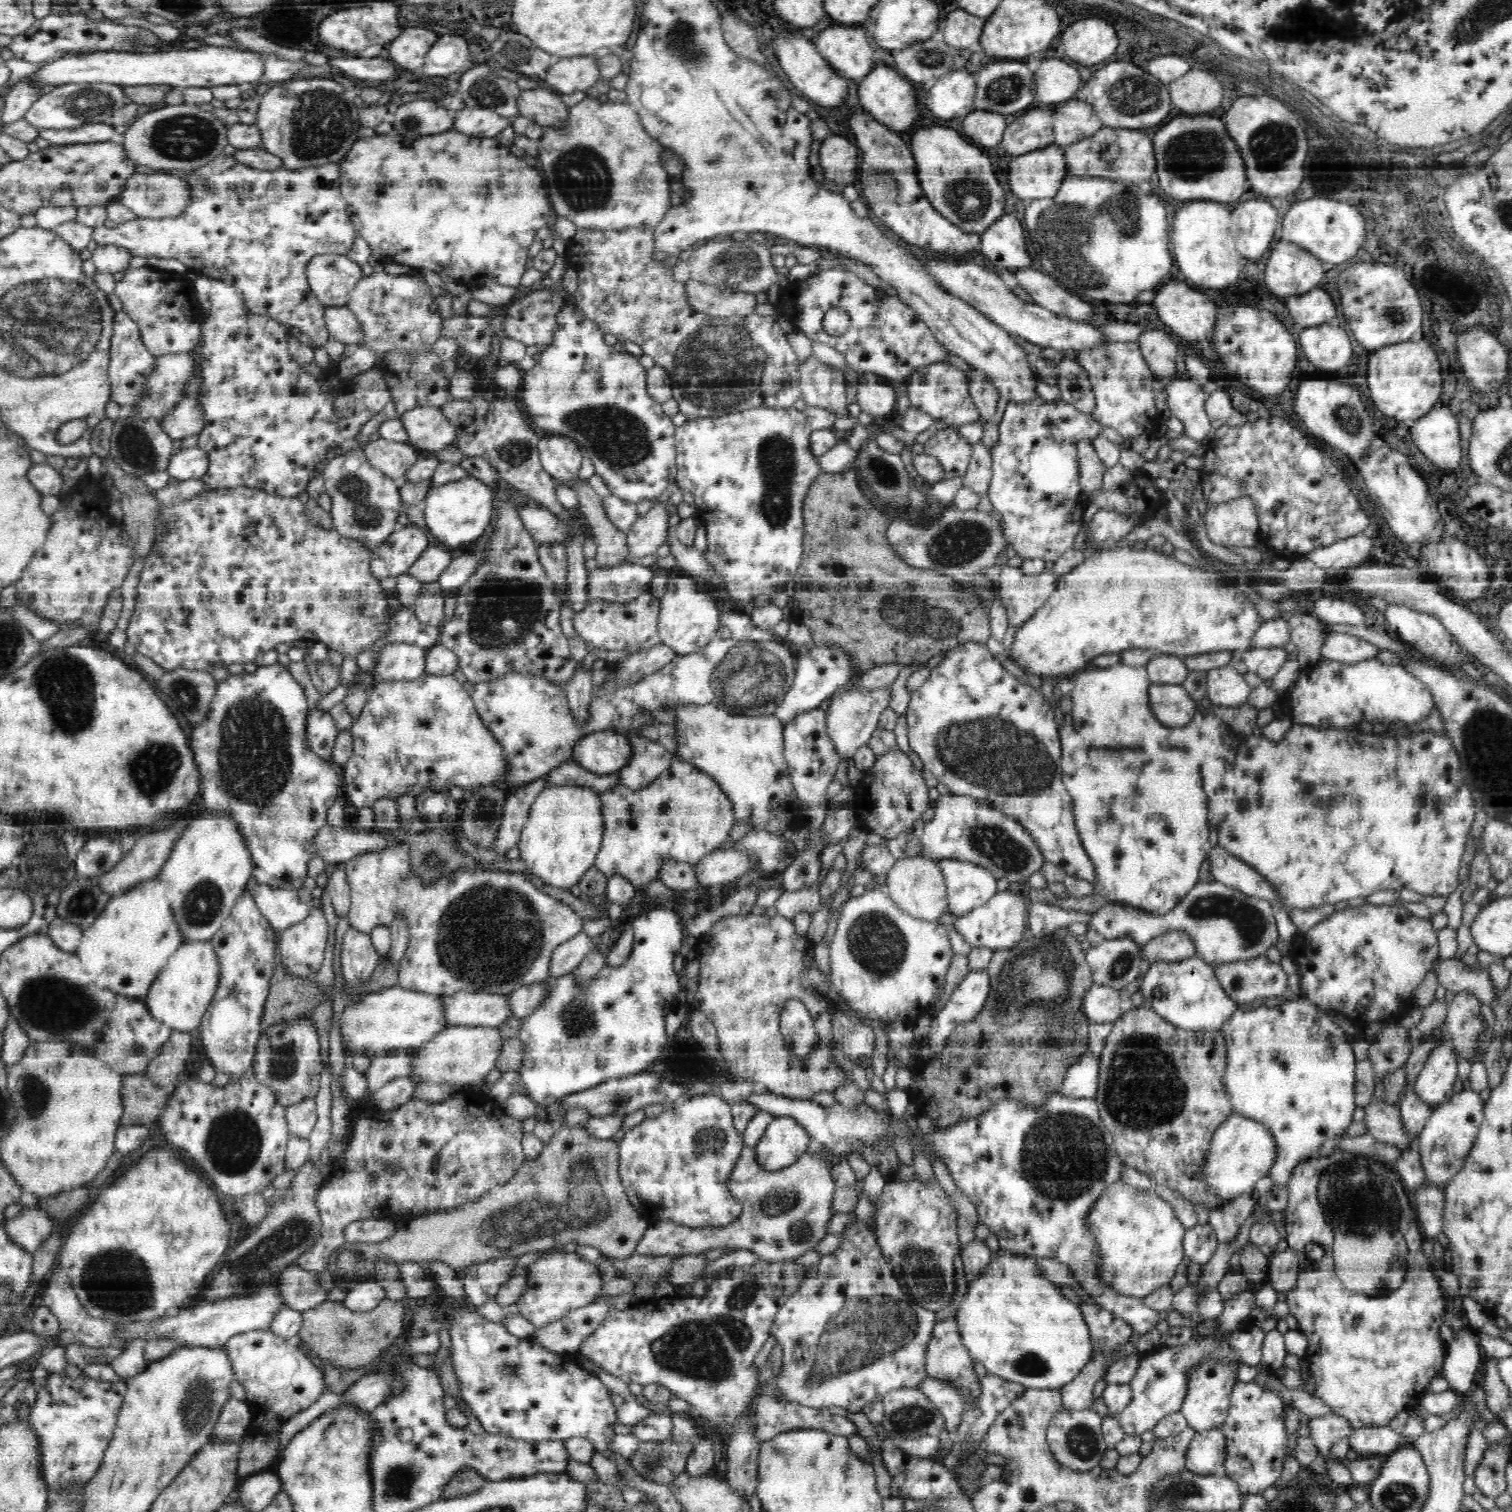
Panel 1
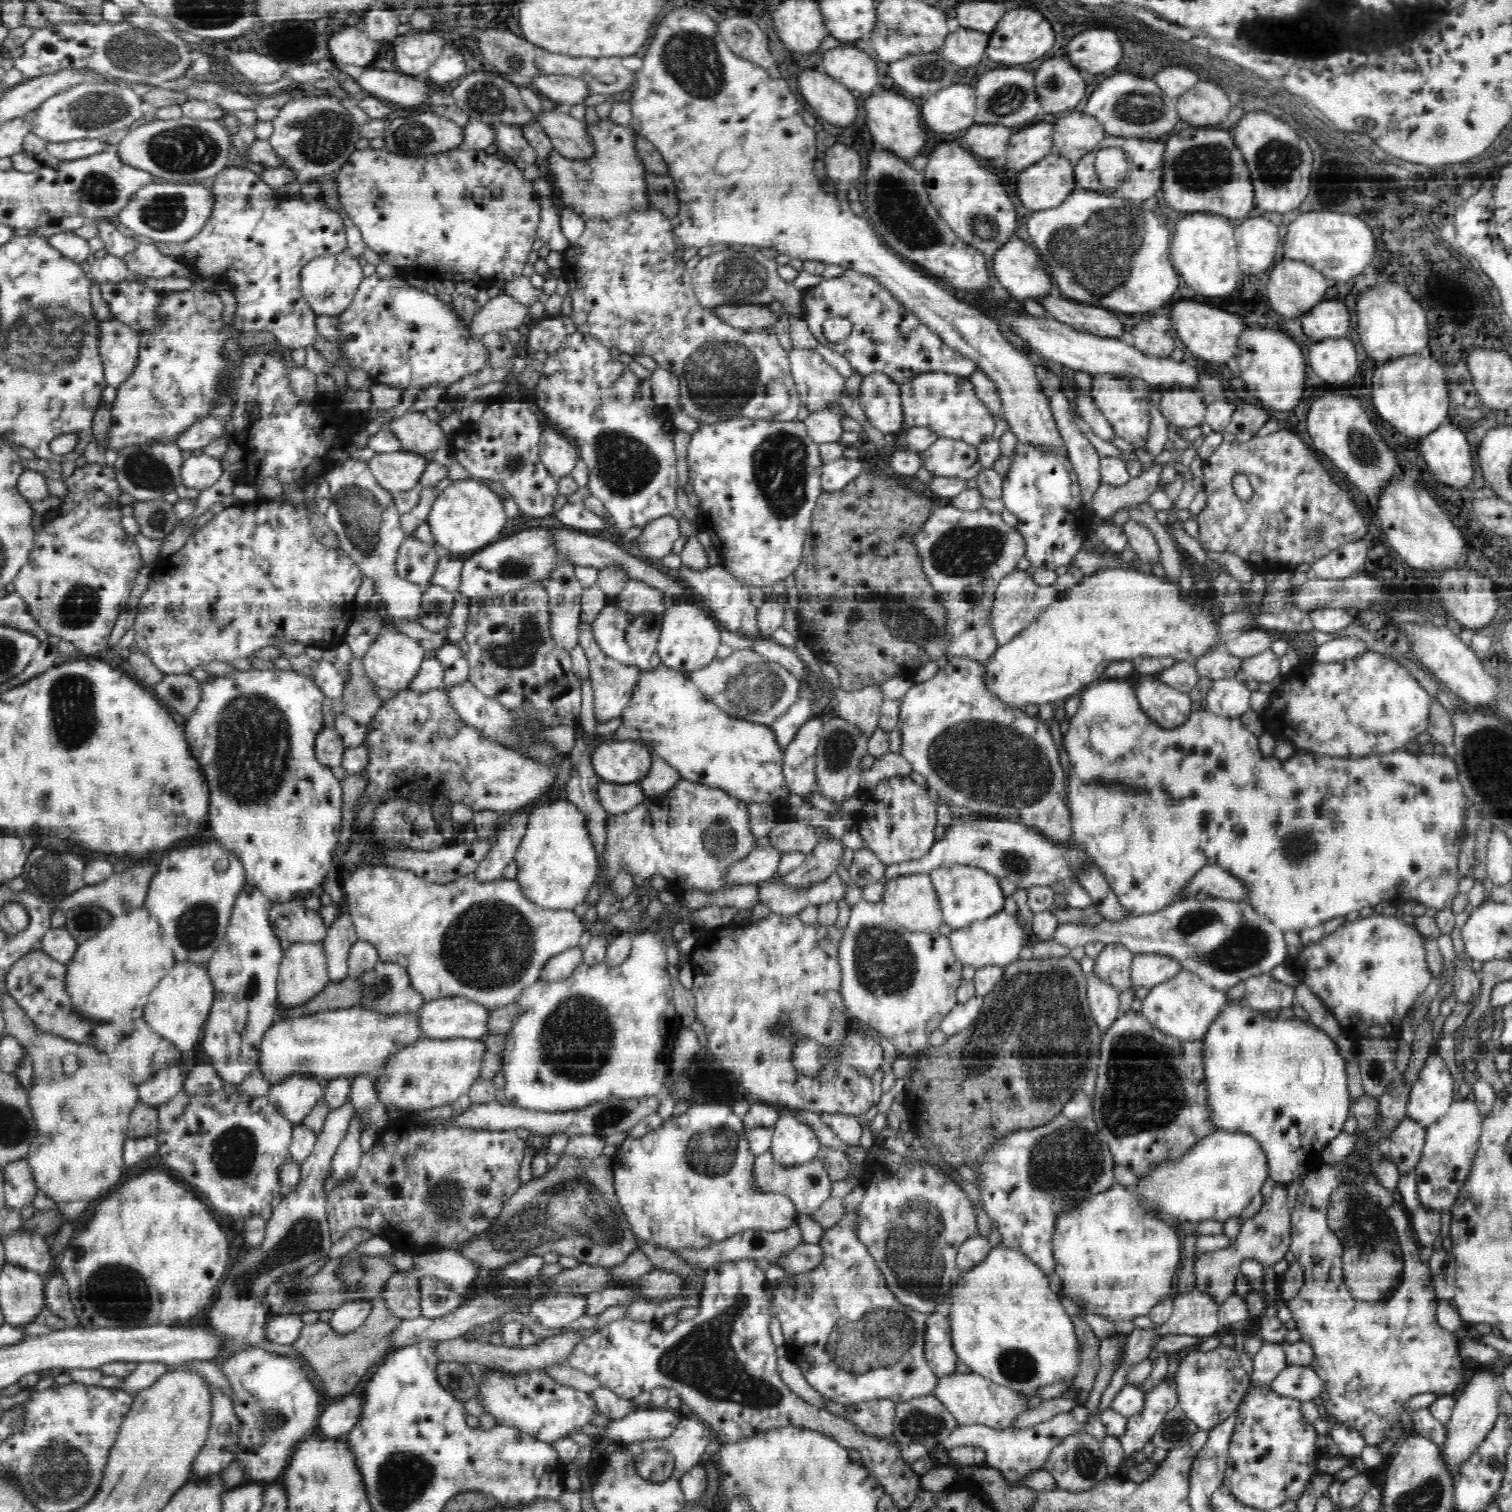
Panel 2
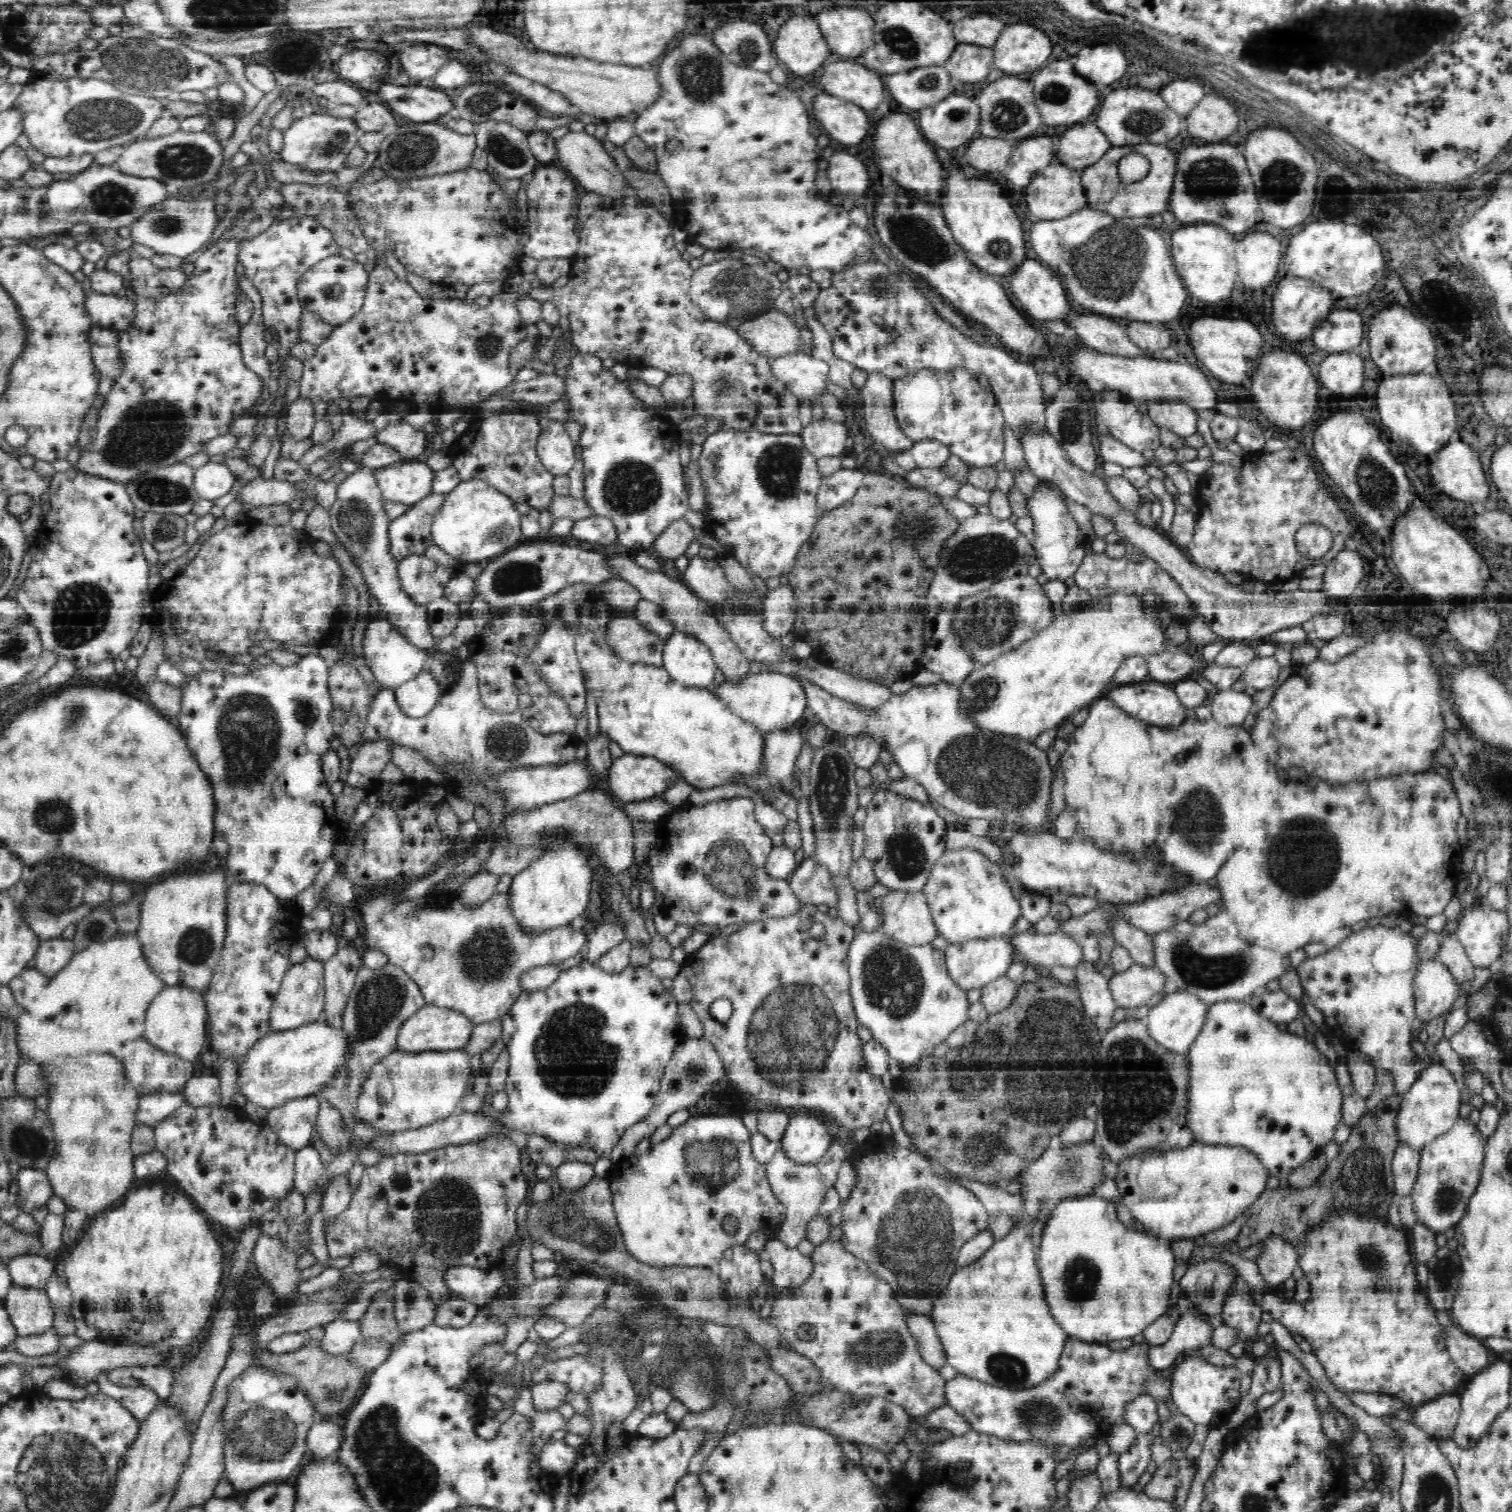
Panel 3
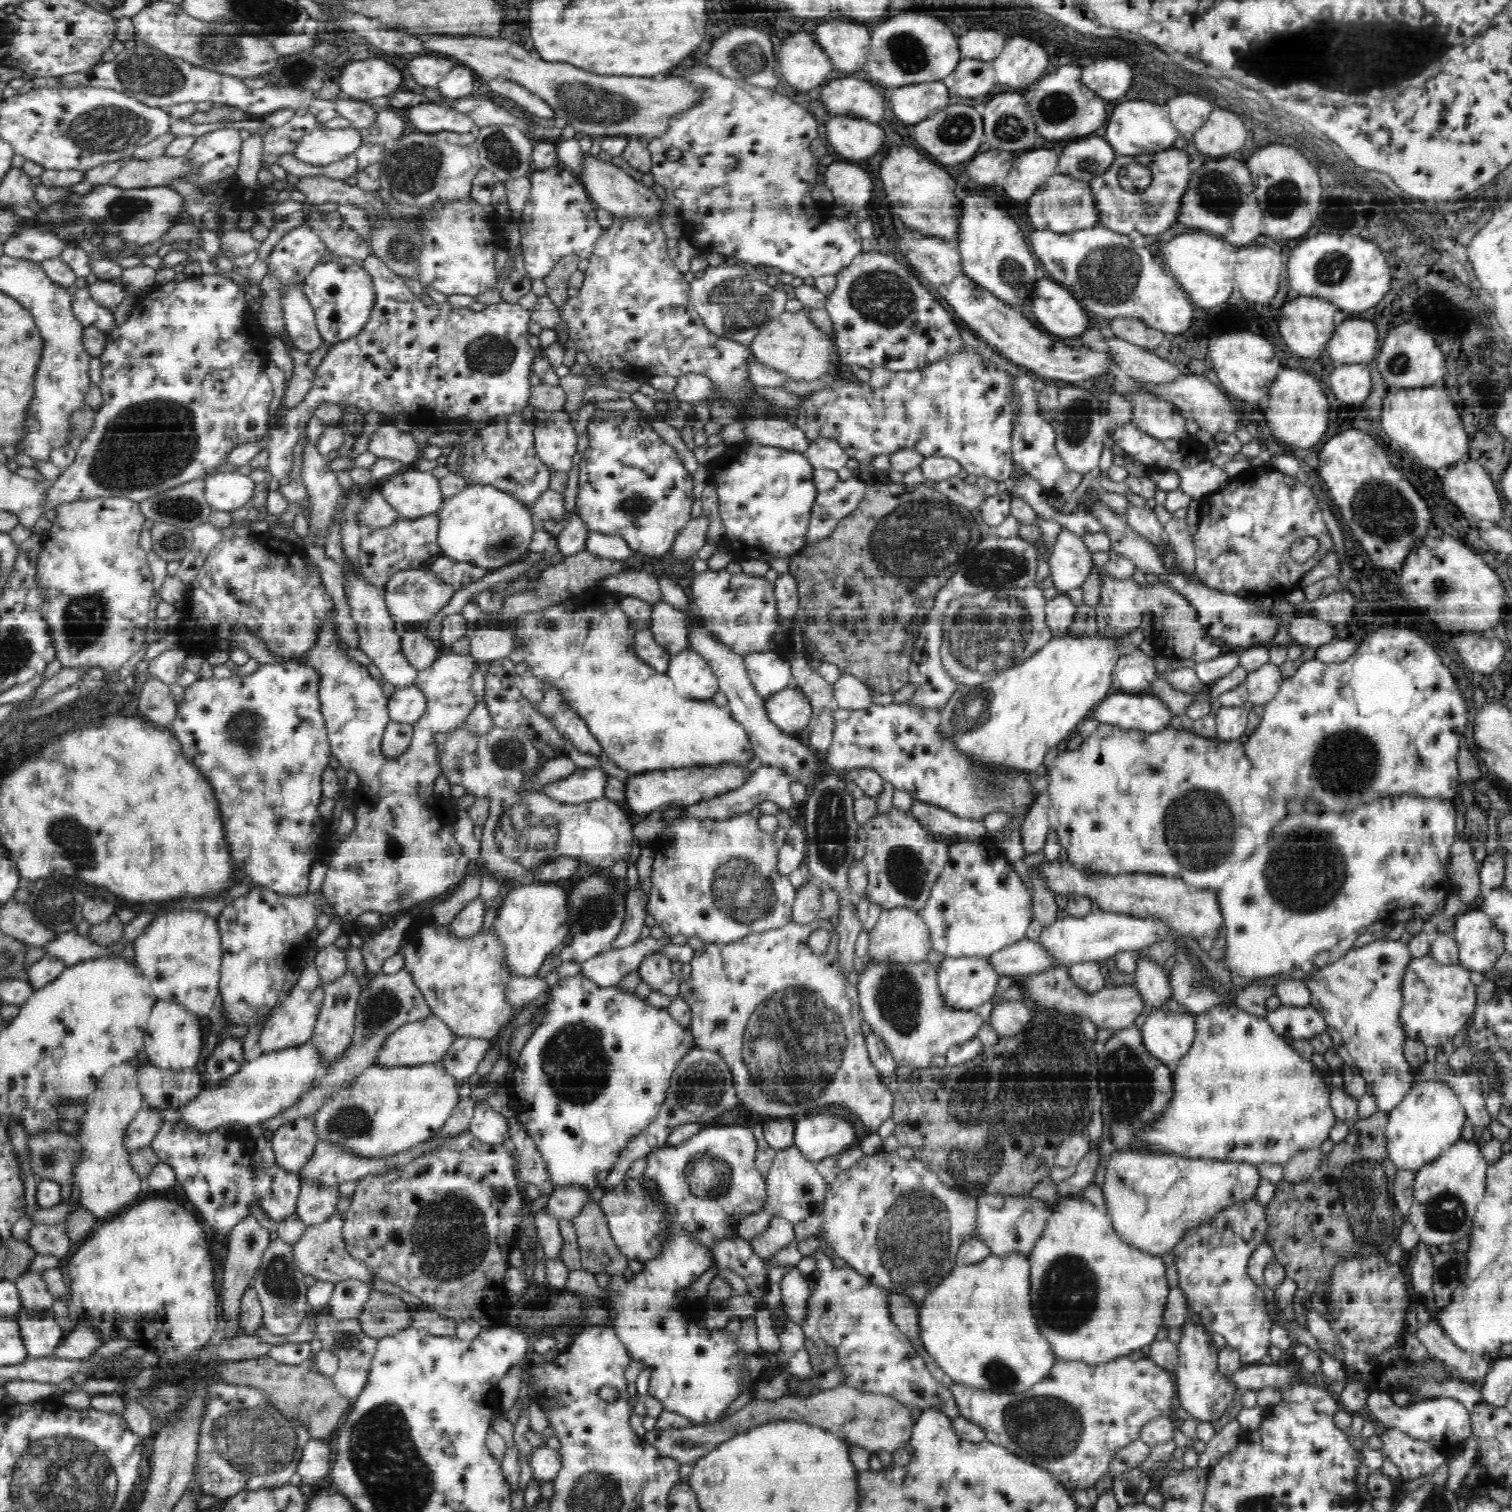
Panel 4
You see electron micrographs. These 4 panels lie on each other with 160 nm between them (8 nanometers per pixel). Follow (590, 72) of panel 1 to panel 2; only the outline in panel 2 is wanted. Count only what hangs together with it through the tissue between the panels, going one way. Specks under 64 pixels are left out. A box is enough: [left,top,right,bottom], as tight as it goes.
[531,74,589,106]

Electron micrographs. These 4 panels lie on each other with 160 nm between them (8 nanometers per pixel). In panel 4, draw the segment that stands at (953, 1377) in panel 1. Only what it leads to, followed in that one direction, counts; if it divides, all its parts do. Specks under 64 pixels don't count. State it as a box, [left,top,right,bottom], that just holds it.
[887,1291,920,1341]

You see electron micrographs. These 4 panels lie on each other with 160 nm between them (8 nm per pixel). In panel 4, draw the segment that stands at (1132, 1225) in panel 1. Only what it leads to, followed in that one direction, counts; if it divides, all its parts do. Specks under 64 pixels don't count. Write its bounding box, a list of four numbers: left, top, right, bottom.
[1028,1198,1170,1365]

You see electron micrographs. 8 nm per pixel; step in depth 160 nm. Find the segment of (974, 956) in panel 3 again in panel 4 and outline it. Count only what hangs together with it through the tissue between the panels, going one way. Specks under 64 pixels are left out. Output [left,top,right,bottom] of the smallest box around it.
[937,957,1000,1012]

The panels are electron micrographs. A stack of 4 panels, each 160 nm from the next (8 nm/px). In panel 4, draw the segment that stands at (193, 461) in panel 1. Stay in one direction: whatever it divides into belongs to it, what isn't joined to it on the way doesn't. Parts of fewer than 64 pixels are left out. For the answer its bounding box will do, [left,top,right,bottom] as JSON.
[204,472,254,512]

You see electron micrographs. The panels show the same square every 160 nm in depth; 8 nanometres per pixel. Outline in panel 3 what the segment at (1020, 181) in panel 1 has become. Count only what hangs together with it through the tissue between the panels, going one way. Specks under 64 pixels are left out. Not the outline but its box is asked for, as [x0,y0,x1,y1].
[1025,162,1088,221]

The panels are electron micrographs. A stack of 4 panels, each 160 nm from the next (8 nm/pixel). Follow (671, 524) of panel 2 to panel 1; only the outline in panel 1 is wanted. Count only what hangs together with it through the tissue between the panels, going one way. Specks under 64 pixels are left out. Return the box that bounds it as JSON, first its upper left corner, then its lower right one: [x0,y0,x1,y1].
[626,501,668,556]

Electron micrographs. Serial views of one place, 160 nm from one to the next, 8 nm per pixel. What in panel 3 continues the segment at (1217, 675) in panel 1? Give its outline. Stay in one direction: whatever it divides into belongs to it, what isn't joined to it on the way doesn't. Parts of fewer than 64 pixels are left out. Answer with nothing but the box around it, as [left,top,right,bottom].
[1212,689,1252,726]

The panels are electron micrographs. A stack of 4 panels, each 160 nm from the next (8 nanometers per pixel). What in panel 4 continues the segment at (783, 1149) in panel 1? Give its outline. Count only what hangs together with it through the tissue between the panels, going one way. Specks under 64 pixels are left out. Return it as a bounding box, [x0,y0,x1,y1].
[793,1114,856,1162]

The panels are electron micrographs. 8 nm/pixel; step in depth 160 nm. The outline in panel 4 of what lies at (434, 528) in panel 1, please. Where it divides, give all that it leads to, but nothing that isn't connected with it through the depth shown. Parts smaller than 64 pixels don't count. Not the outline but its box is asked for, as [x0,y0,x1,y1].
[437,484,537,568]

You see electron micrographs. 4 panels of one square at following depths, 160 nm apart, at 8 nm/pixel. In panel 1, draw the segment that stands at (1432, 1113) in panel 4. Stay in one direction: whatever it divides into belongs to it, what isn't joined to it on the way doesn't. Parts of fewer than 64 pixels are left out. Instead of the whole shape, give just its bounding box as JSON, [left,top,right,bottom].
[1413,1043,1460,1108]

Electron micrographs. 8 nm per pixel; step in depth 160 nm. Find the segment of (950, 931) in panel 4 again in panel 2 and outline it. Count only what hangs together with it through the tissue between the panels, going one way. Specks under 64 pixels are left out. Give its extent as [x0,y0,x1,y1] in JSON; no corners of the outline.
[929,863,1004,930]

